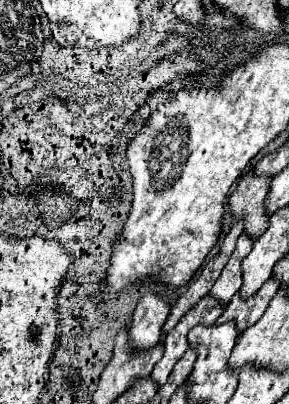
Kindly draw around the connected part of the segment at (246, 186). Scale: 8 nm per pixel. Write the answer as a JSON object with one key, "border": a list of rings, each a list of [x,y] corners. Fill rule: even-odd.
{"border":[[[250,170],[240,178],[238,188],[236,192],[232,192],[228,202],[234,218],[244,220],[244,226],[246,226],[244,232],[248,232],[254,240],[262,236],[268,228],[270,214],[266,212],[264,200],[270,192],[270,182],[272,182],[272,176],[256,176],[254,170]],[[256,210],[260,214],[258,224],[256,224]]]}

